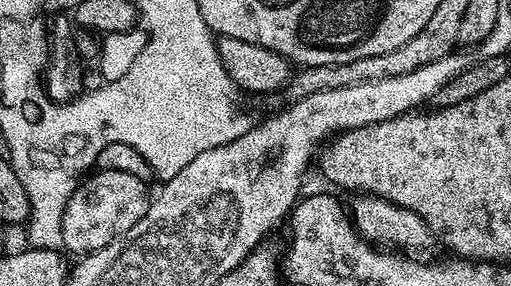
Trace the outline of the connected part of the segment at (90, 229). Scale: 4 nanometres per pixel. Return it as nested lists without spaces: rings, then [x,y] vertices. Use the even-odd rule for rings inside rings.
[[[97,170],[89,174],[70,197],[64,210],[62,217],[64,247],[67,250],[87,253],[102,249],[110,245],[110,241],[114,241],[119,235],[125,235],[130,228],[138,225],[138,221],[142,221],[142,217],[148,211],[150,202],[148,186],[145,180],[130,173]]]

